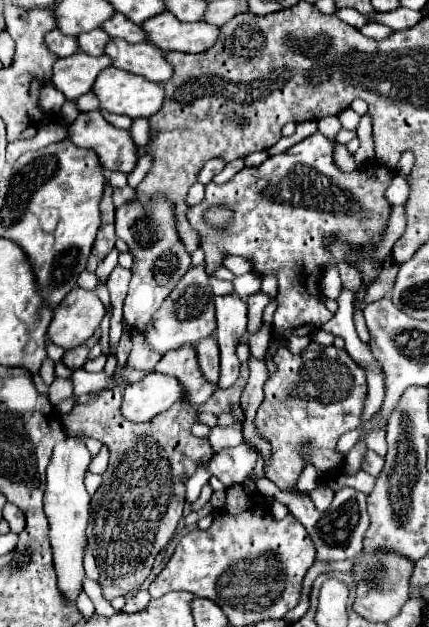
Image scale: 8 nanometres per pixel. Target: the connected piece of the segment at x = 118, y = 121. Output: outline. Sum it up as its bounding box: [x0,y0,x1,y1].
[102,111,132,129]

